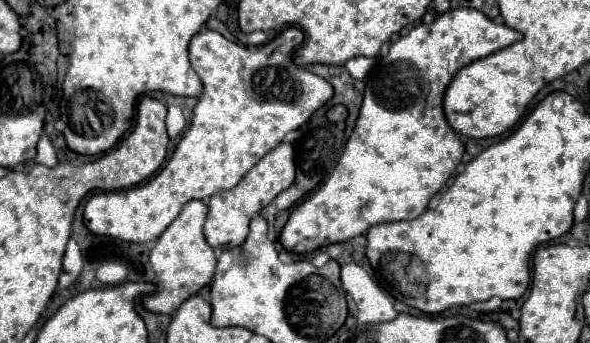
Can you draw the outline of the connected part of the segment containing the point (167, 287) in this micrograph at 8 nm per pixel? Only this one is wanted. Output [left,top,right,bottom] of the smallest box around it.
[142,201,216,315]

